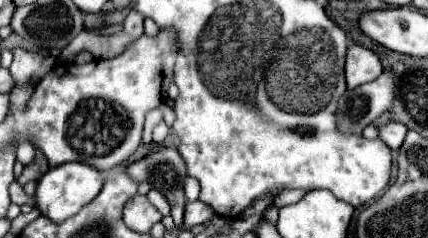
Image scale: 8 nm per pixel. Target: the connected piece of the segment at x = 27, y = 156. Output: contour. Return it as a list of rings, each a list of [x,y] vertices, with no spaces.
[[[20,142],[20,144],[18,144],[18,150],[16,150],[16,158],[18,158],[24,166],[28,166],[28,164],[32,164],[34,158],[36,158],[36,148],[34,148],[32,144],[28,144],[28,142]]]

